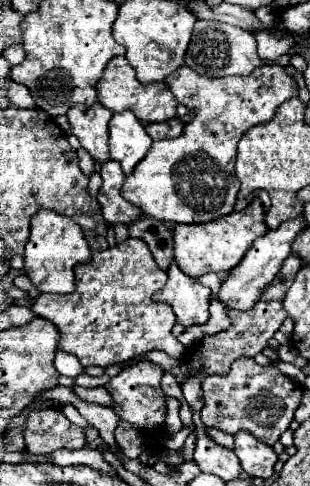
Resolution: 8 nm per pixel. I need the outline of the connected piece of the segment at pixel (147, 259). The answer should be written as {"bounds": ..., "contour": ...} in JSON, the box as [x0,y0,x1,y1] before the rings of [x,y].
{"bounds":[32,239,184,367],"contour":[[[126,239],[116,247],[94,251],[92,261],[78,265],[74,273],[74,293],[38,295],[32,303],[32,313],[36,317],[56,325],[60,333],[58,349],[76,355],[84,365],[100,367],[124,363],[154,349],[170,357],[180,357],[184,353],[184,345],[172,335],[172,325],[176,323],[172,307],[152,301],[152,295],[166,283],[166,271],[156,265],[142,239]]]}

